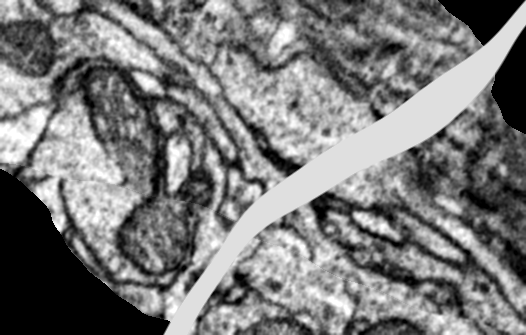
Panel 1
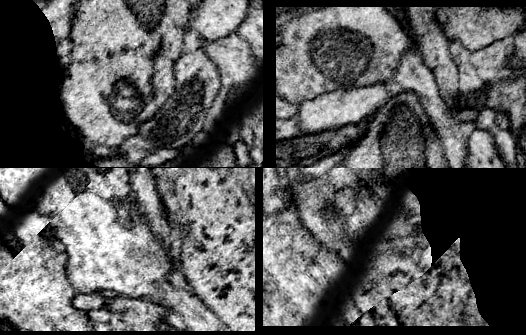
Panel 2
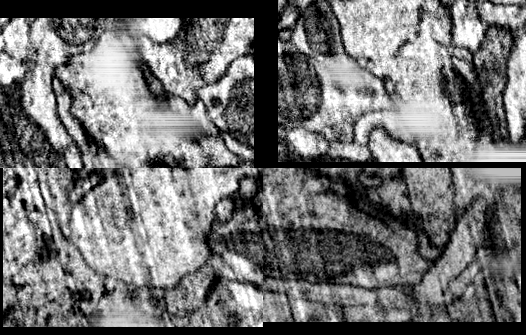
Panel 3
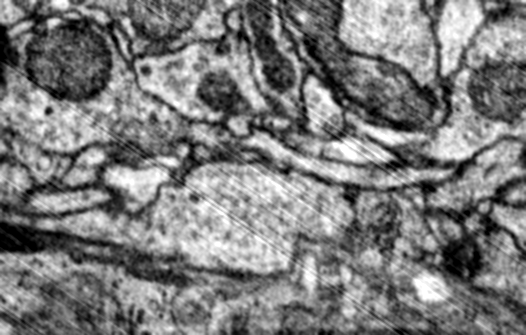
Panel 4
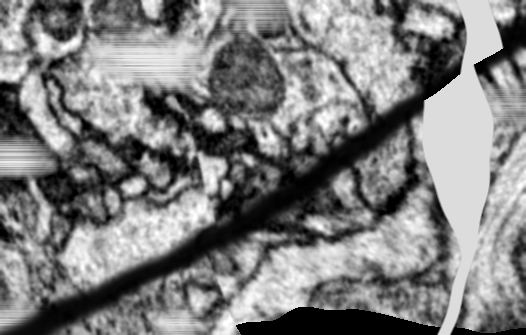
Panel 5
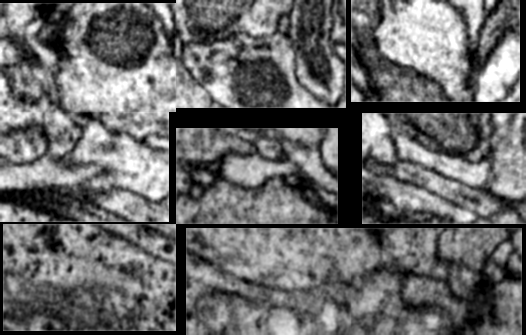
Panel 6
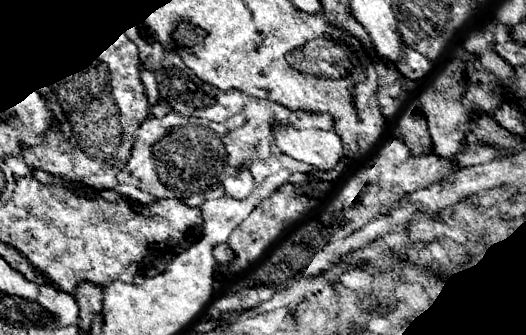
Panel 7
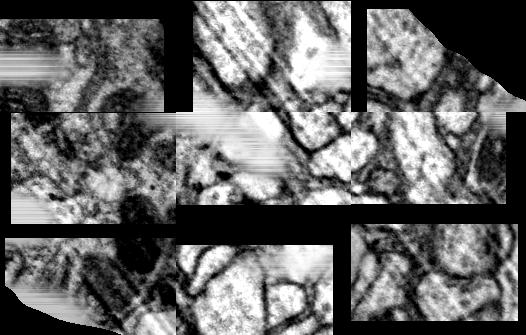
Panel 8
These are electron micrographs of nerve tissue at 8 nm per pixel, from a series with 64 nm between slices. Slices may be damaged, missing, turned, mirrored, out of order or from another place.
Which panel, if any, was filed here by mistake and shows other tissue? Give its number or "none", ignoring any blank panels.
8

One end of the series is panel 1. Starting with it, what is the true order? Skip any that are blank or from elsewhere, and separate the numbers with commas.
1, 4, 6, 2, 7, 3, 5

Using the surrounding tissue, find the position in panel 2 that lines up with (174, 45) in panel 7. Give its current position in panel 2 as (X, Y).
(140, 126)

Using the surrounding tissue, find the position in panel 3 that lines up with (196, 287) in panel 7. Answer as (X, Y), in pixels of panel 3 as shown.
(203, 196)

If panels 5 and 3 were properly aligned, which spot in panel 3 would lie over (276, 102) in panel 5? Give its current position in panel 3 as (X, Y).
(312, 112)

